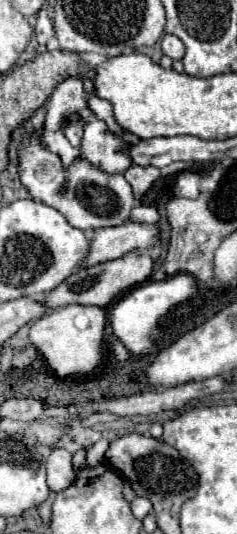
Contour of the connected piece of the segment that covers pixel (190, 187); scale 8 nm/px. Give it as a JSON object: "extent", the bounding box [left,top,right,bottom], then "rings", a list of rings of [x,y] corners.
{"extent":[173,172,201,198],"rings":[[[181,172],[177,174],[175,178],[175,184],[173,184],[173,194],[177,198],[197,198],[199,196],[199,186],[197,182],[201,180],[201,176],[197,172]]]}

